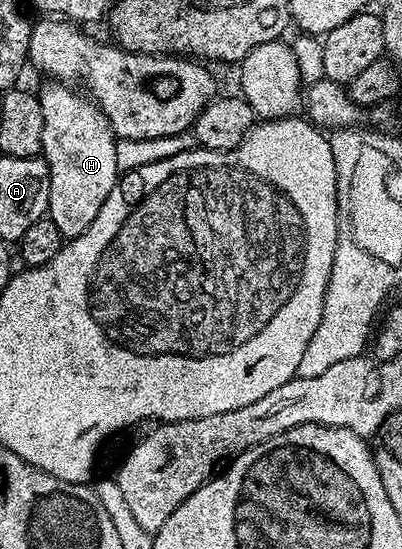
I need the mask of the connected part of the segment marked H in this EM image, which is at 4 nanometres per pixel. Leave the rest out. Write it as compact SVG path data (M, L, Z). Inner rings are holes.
M57 81L47 82L47 87L40 91L38 100L44 113L44 141L41 158L50 166L50 210L48 217L60 229L63 240L75 239L96 221L100 205L112 193L119 181L120 170L116 163L116 136L108 121L98 110L98 104L85 94L77 95L73 86Z

